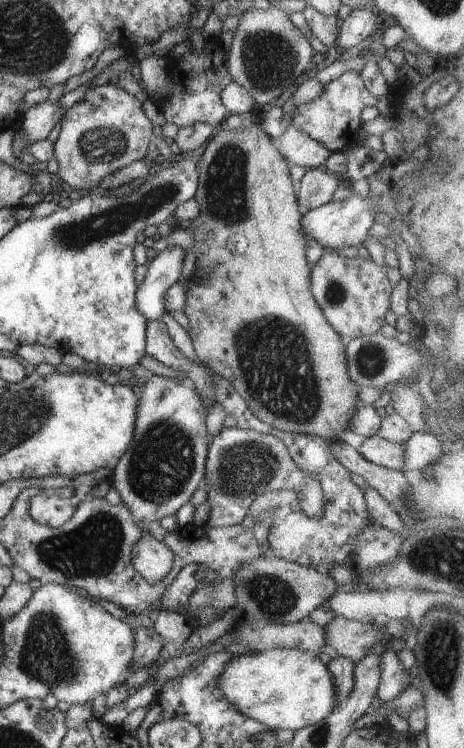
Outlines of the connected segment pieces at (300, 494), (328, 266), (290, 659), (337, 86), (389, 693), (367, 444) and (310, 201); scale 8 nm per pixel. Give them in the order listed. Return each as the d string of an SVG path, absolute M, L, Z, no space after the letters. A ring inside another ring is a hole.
M224 427L210 441L205 462L205 475L200 487L208 488L209 527L222 528L240 525L248 515L249 506L264 493L275 490L293 490L297 507L311 517L323 511L323 490L320 482L295 466L285 442L273 434L262 434L252 429Z
M326 250L312 268L310 292L330 326L346 342L376 334L385 324L384 316L390 310L390 294L394 288L385 267L359 256L349 259Z
M273 648L263 651L252 651L247 654L236 654L219 674L219 692L226 700L245 717L254 719L269 730L300 730L305 726L320 722L338 706L335 699L335 686L326 665L323 654L298 649Z
M346 71L342 76L324 84L323 93L318 98L297 106L291 124L316 142L322 143L331 153L345 152L349 147L358 144L357 136L362 130L360 113L367 106L376 106L378 100L364 86L359 73Z
M393 650L384 651L379 662L380 678L377 695L382 702L393 701L410 684L414 684L410 678L410 672L399 663L397 654Z
M378 435L366 437L357 450L368 462L399 471L403 470L405 448Z
M325 168L307 169L296 184L298 208L301 213L330 202L332 194L338 188L336 178Z

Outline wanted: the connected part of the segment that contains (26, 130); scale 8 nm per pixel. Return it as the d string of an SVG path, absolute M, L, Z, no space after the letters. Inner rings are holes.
M43 101L42 104L34 105L23 114L21 129L30 144L46 140L52 128L63 117L65 111L57 106L58 103Z

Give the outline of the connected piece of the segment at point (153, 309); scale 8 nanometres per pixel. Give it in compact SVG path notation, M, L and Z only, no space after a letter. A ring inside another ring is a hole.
M179 246L166 247L147 265L142 284L137 286L135 301L138 310L149 320L158 320L166 313L164 294L170 286L182 280L185 250Z

